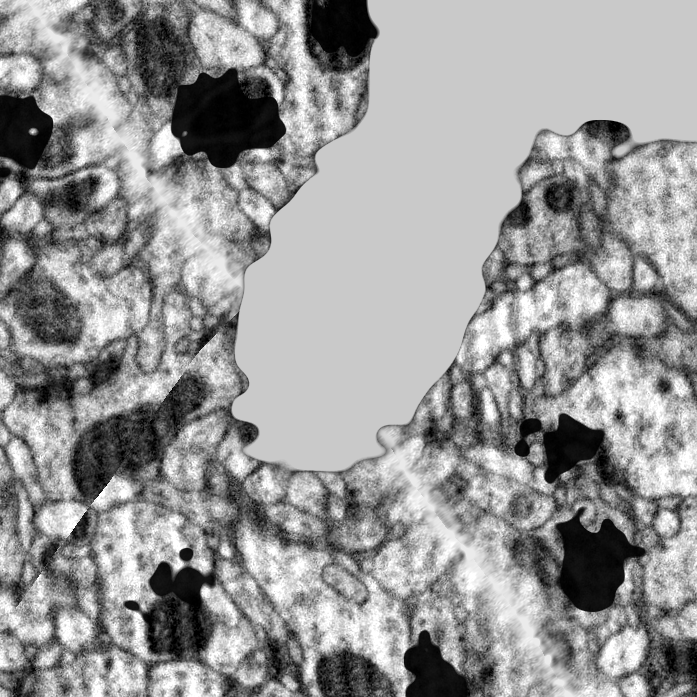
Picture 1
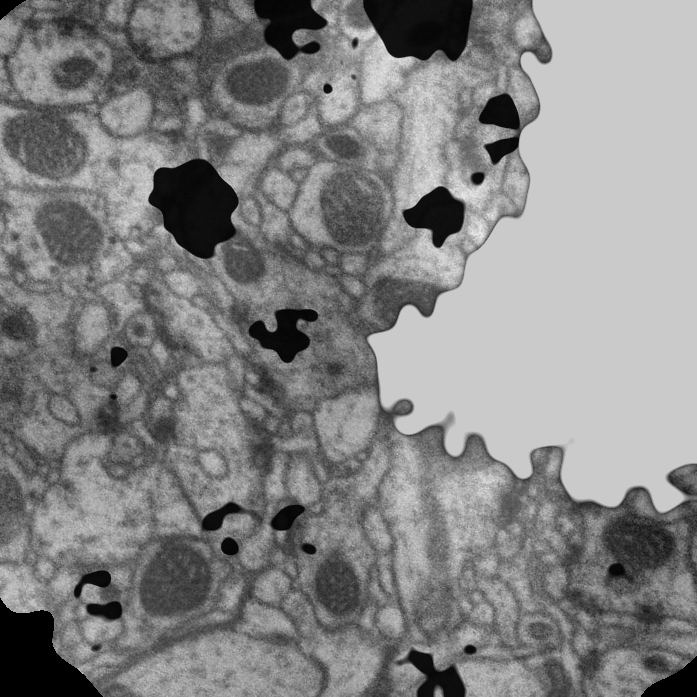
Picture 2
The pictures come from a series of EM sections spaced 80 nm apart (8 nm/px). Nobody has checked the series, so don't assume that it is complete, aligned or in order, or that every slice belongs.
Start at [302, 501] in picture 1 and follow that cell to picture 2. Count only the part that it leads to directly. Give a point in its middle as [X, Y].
[279, 188]

